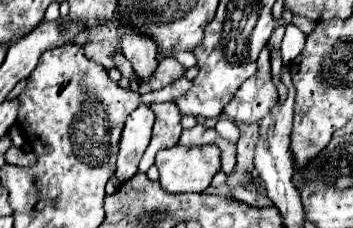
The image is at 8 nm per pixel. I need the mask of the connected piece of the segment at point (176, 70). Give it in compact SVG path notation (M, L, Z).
M160 59L160 65L152 81L148 81L148 85L140 83L140 93L148 93L148 91L162 89L166 85L172 85L176 79L182 79L184 73L186 73L186 67L182 67L176 59Z

